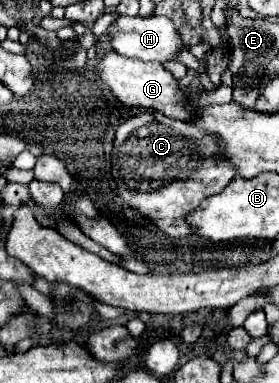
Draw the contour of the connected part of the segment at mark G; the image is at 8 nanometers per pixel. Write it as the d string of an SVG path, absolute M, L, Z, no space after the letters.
M106 52L104 56L98 58L98 66L96 66L96 74L102 78L102 82L110 88L112 96L118 100L120 106L124 106L126 110L158 110L166 116L172 118L188 118L194 116L194 106L190 102L186 102L186 92L182 94L176 88L176 80L172 78L172 74L160 64L160 62L144 62L144 60L136 60L136 58L124 58L116 52Z

